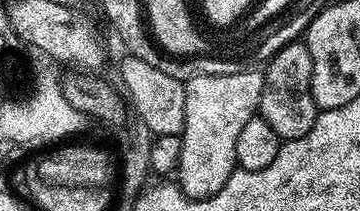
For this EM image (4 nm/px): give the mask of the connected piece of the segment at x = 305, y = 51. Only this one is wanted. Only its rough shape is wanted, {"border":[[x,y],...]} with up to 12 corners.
{"border":[[308,45],[263,69],[258,115],[281,141],[310,134],[318,109]]}

